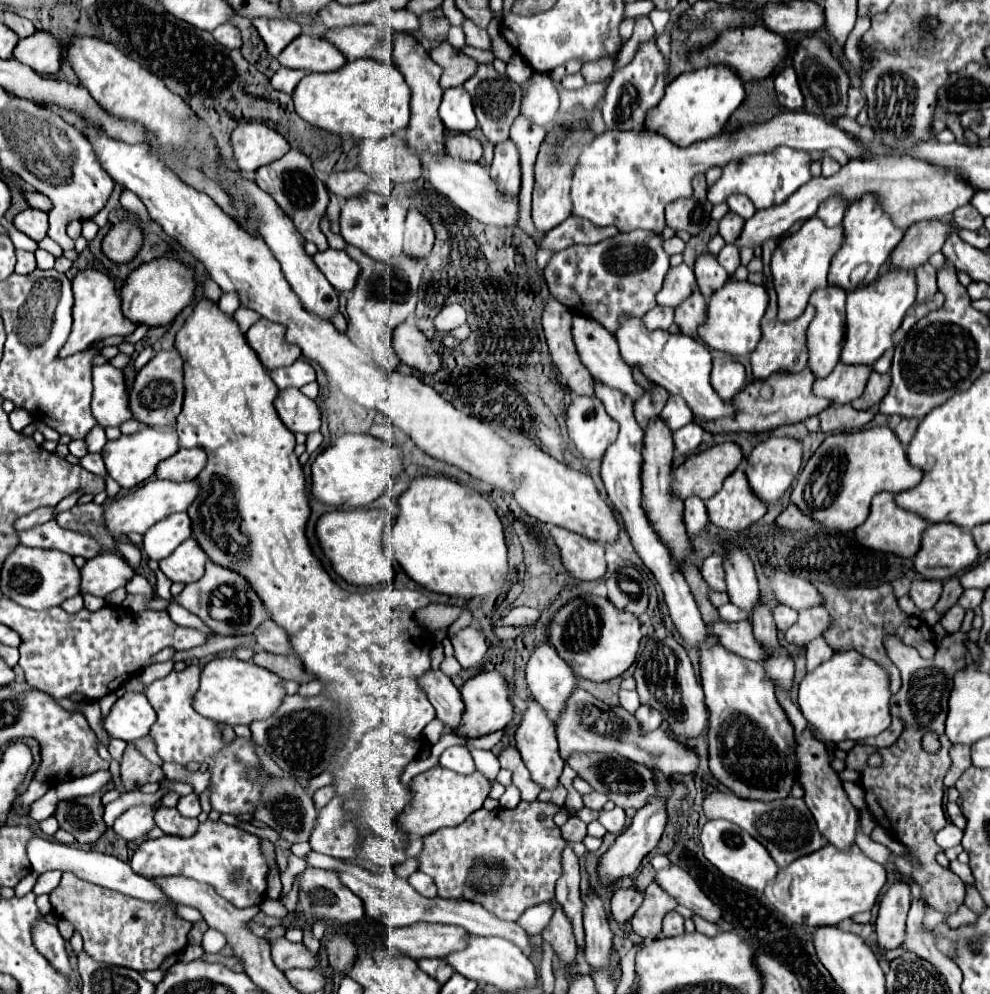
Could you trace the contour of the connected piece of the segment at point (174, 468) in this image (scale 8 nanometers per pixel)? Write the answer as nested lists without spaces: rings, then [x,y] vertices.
[[[184,449],[166,461],[160,461],[154,475],[168,481],[192,481],[204,469],[204,463],[206,455],[202,449]]]

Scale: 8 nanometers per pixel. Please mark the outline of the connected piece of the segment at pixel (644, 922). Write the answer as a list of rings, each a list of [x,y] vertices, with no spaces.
[[[650,883],[644,889],[644,901],[640,909],[630,919],[634,933],[642,939],[652,939],[654,935],[662,933],[662,919],[676,905],[676,899],[672,899],[658,883]]]

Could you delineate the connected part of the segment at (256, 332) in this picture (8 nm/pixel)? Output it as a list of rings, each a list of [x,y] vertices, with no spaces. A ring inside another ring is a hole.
[[[260,319],[246,333],[248,345],[256,351],[258,359],[268,371],[290,365],[302,355],[302,351],[296,345],[288,345],[284,341],[284,333],[286,331],[282,325],[268,319]]]

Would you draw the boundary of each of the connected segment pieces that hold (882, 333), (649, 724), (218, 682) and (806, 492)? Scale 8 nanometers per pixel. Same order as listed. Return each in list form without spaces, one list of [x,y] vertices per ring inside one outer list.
[[[882,271],[882,275],[846,297],[846,333],[844,347],[840,353],[842,363],[852,365],[874,365],[886,349],[894,345],[892,335],[900,327],[904,315],[916,301],[916,273],[914,271]]]
[[[640,705],[634,715],[636,715],[636,719],[640,721],[640,725],[642,725],[644,731],[652,731],[652,729],[658,729],[658,727],[662,725],[662,715],[660,715],[660,711],[656,711],[656,709],[648,707],[648,705]]]
[[[236,657],[214,659],[200,673],[200,689],[194,697],[194,709],[216,721],[228,725],[250,725],[260,719],[270,719],[284,701],[284,681],[256,663],[246,663]]]
[[[872,427],[856,433],[838,433],[824,439],[824,443],[810,457],[790,493],[790,501],[816,523],[836,529],[852,531],[864,523],[870,511],[870,501],[876,493],[900,493],[920,483],[922,471],[912,467],[906,459],[906,449],[890,427]]]

